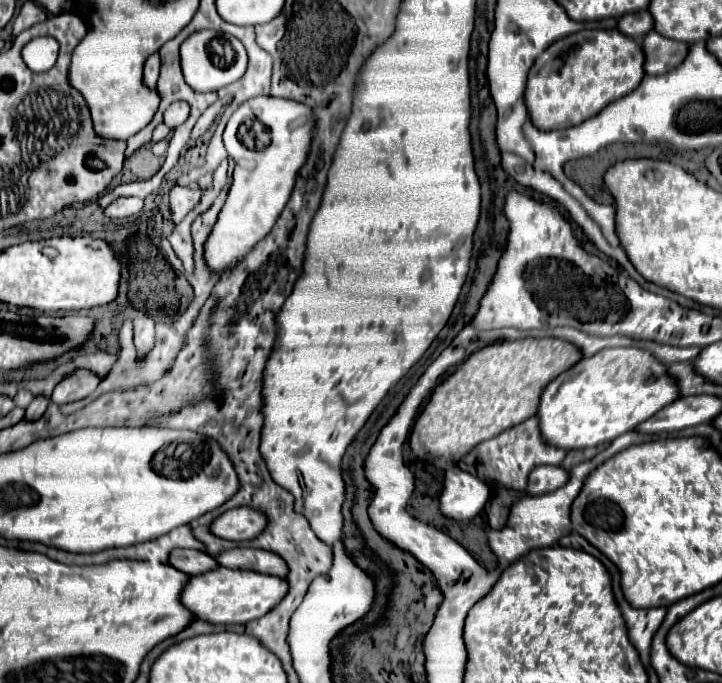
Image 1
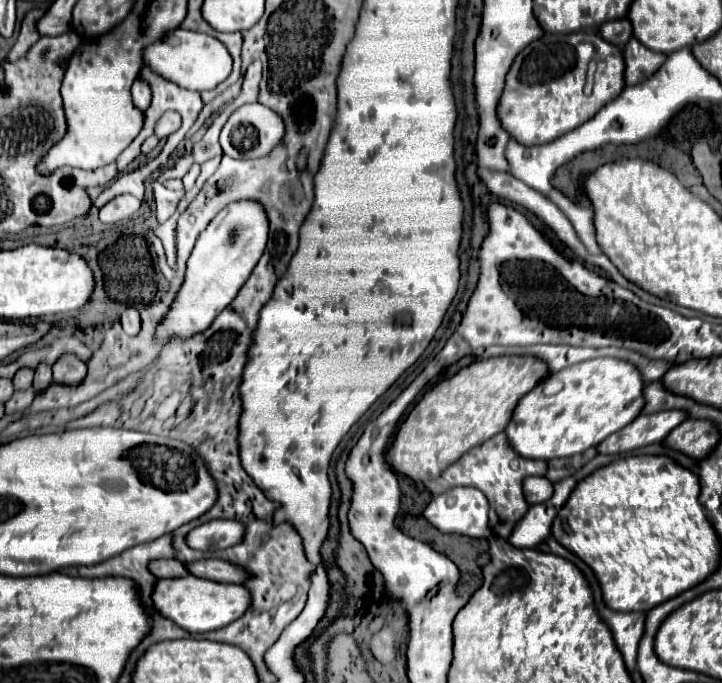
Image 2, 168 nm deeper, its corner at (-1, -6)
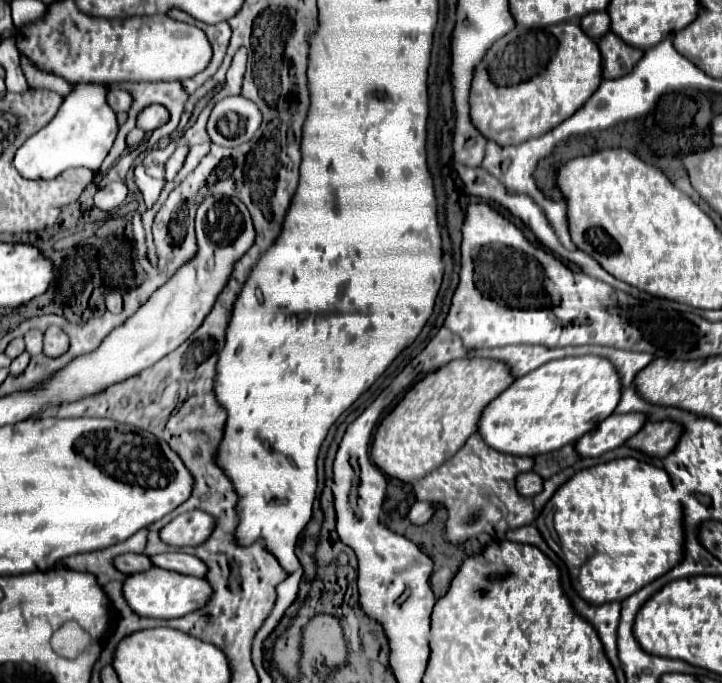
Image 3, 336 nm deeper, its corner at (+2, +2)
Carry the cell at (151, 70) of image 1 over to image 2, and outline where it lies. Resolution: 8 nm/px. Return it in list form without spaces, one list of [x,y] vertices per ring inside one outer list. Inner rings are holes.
[[[143,78],[135,80],[135,84],[131,88],[131,94],[133,94],[133,104],[137,104],[137,108],[141,108],[141,110],[149,108],[149,104],[151,104],[151,88]]]

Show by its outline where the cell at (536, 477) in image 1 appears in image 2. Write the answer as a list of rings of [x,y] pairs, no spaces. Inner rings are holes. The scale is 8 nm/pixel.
[[[527,476],[523,480],[523,494],[531,506],[545,502],[553,496],[553,482],[545,476]]]

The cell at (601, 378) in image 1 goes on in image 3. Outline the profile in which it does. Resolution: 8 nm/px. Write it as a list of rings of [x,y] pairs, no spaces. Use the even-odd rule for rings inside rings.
[[[600,356],[560,358],[516,378],[480,414],[478,434],[504,454],[536,456],[576,442],[594,424],[608,418],[620,400],[620,376],[610,360]]]

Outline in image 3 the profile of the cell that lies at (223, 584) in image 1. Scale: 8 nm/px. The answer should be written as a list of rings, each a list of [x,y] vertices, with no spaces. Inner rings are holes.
[[[150,568],[150,570],[126,576],[126,580],[122,582],[122,594],[128,606],[138,616],[168,620],[168,618],[178,618],[178,616],[184,616],[186,612],[198,610],[206,602],[206,596],[210,594],[210,584],[206,584],[206,580],[202,578],[182,576],[162,568]]]

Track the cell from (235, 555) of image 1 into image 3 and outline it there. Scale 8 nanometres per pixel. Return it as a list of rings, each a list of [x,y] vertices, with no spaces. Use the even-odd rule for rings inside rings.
[[[182,552],[150,556],[150,562],[152,562],[152,566],[188,574],[188,576],[196,576],[196,578],[206,574],[206,564],[202,564],[202,560],[198,560],[196,556],[190,556],[190,554],[182,554]]]

